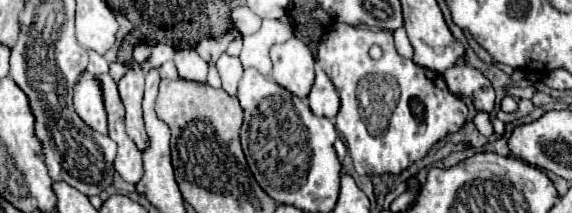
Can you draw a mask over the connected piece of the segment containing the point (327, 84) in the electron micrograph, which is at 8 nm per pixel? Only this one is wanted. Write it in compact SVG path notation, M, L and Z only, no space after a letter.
M317 66L315 70L315 84L307 96L307 102L313 110L313 114L317 116L325 116L329 120L333 120L339 112L339 96L337 90L333 86L333 82L329 80L329 76Z

